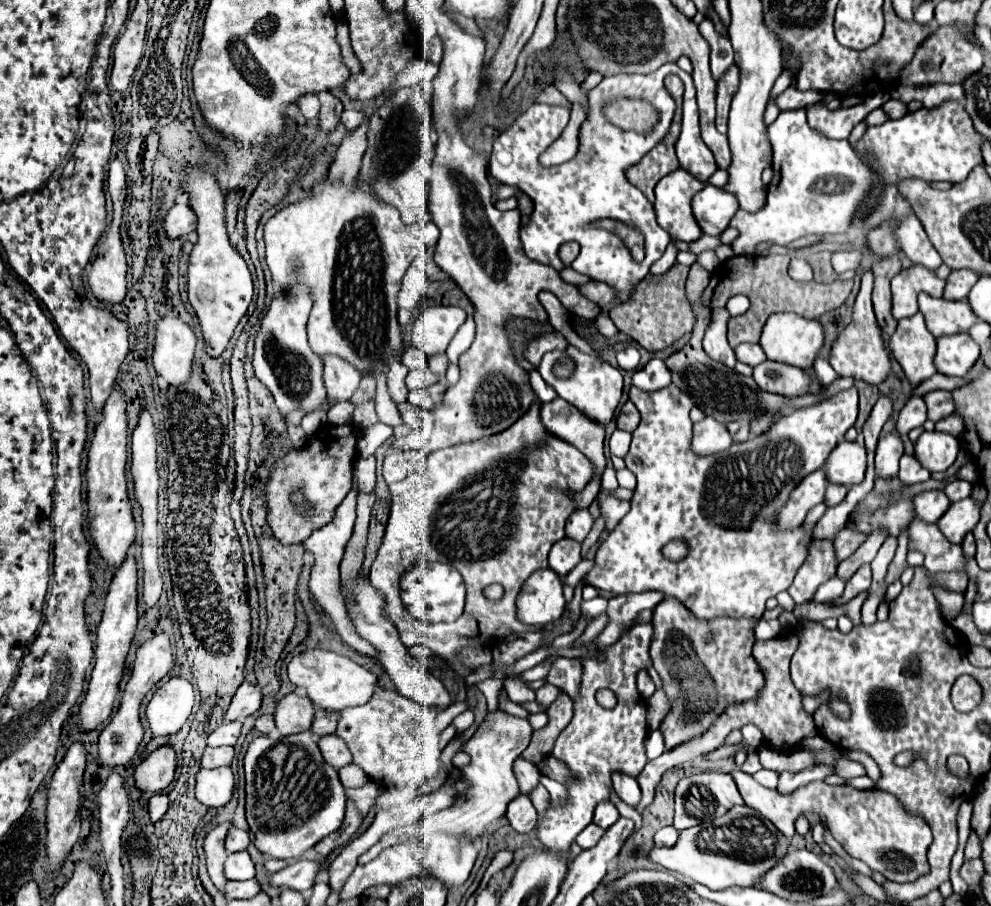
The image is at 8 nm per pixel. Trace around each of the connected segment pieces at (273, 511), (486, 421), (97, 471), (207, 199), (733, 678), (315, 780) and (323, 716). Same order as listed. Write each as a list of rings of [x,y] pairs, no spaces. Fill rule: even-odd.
[[[326,425],[322,427],[304,449],[292,449],[272,471],[266,487],[266,501],[268,501],[268,525],[274,537],[288,545],[288,543],[302,543],[310,537],[310,533],[332,519],[334,509],[350,491],[352,479],[352,463],[356,455],[356,427],[354,425]],[[294,489],[302,489],[306,499],[314,505],[310,515],[300,515],[292,501],[290,493]]]
[[[442,15],[442,23],[436,25],[438,37],[444,43],[444,57],[434,79],[434,125],[438,129],[438,143],[428,197],[432,221],[440,229],[434,261],[472,301],[476,311],[476,339],[472,347],[460,357],[460,379],[454,387],[448,387],[448,399],[442,401],[444,407],[440,405],[440,409],[426,411],[412,405],[412,420],[420,420],[420,424],[408,436],[392,444],[390,451],[393,451],[394,444],[404,451],[393,451],[386,455],[386,483],[400,481],[412,473],[424,473],[426,461],[434,451],[496,435],[514,425],[528,411],[537,397],[528,383],[528,373],[520,369],[512,357],[508,337],[504,335],[504,323],[508,317],[526,317],[546,323],[548,313],[538,301],[538,293],[542,289],[558,295],[562,305],[568,311],[576,311],[580,317],[594,319],[600,311],[596,303],[584,299],[578,293],[576,285],[564,283],[558,271],[548,265],[524,259],[518,239],[518,211],[500,213],[492,203],[484,203],[480,185],[468,187],[472,181],[484,181],[488,167],[488,155],[468,147],[458,133],[462,115],[470,113],[478,101],[478,75],[484,61],[484,39],[468,35],[454,19],[448,19],[446,15]]]
[[[114,385],[110,397],[102,407],[102,419],[96,425],[94,439],[88,451],[88,469],[86,469],[90,535],[100,555],[114,567],[120,567],[136,535],[136,521],[132,515],[132,503],[128,497],[128,483],[126,483],[126,441],[128,441],[126,395],[118,385]]]
[[[200,167],[186,171],[186,177],[184,189],[190,195],[190,207],[198,215],[198,243],[192,249],[188,265],[188,299],[198,315],[208,355],[220,357],[228,347],[236,325],[248,313],[252,277],[244,259],[228,241],[224,227],[224,195],[216,185],[216,179]]]
[[[664,599],[656,605],[652,613],[654,635],[650,657],[670,701],[670,711],[660,725],[666,751],[708,731],[730,705],[756,699],[762,693],[764,671],[752,657],[756,623],[758,619],[746,617],[696,623],[696,619],[688,615],[688,609],[682,603],[676,603],[676,599]],[[702,653],[704,663],[698,661]]]
[[[310,731],[282,737],[278,741],[272,741],[266,735],[254,739],[246,751],[244,769],[246,769],[246,819],[256,837],[254,845],[264,855],[286,861],[298,859],[306,849],[314,847],[320,839],[324,839],[342,825],[346,809],[344,787],[338,779],[338,771],[322,759],[322,753],[316,741],[312,741]]]
[[[318,709],[316,715],[314,715],[314,723],[312,723],[312,731],[316,735],[328,735],[328,733],[334,733],[336,731],[336,725],[338,725],[338,719],[340,719],[340,713],[338,711],[324,711],[324,709]]]

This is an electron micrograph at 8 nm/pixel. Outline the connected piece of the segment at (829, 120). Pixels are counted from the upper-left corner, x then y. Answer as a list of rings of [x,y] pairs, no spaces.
[[[880,91],[874,95],[868,95],[864,103],[848,109],[838,109],[838,111],[828,111],[826,107],[810,105],[806,107],[808,113],[808,125],[822,133],[826,139],[848,139],[850,131],[854,129],[856,123],[860,123],[870,111],[882,107],[890,99],[890,93]]]

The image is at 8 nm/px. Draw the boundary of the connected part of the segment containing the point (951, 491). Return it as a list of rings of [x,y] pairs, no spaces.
[[[954,481],[954,483],[950,483],[946,489],[944,489],[944,493],[948,495],[948,499],[950,501],[960,501],[960,499],[966,499],[966,497],[970,497],[972,495],[972,483],[968,483],[968,481]]]

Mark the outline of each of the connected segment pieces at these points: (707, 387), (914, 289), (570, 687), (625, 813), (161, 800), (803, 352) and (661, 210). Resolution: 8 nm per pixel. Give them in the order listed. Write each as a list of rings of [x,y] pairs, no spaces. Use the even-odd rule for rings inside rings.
[[[694,263],[690,267],[690,275],[688,275],[688,281],[686,281],[686,293],[688,293],[688,299],[692,301],[692,305],[694,305],[698,321],[696,321],[696,327],[692,331],[692,339],[688,341],[688,345],[682,351],[678,351],[678,353],[674,353],[672,357],[666,359],[666,367],[672,373],[672,383],[676,387],[680,387],[684,393],[688,393],[696,407],[700,407],[706,415],[712,415],[714,419],[718,419],[724,425],[728,425],[732,421],[746,423],[746,421],[762,417],[766,413],[780,413],[786,407],[790,411],[794,411],[798,407],[810,405],[808,395],[806,397],[796,397],[796,399],[786,399],[786,397],[780,397],[780,395],[766,393],[766,409],[764,409],[764,399],[760,397],[762,391],[760,391],[760,387],[756,385],[756,381],[752,377],[742,377],[734,369],[728,369],[728,367],[724,367],[722,363],[718,363],[714,359],[708,359],[706,351],[702,349],[702,337],[704,337],[704,331],[710,325],[710,309],[700,305],[700,293],[704,291],[704,287],[708,287],[710,275],[712,273],[708,269],[704,269],[702,265],[698,265],[698,263]]]
[[[912,265],[902,269],[892,279],[892,315],[896,319],[912,317],[918,313],[918,293],[928,293],[932,297],[942,297],[946,281],[936,277],[934,269],[924,265]]]
[[[562,659],[554,661],[554,685],[564,689],[572,701],[580,697],[580,683],[582,683],[582,659]]]
[[[613,787],[610,788],[610,801],[616,805],[616,808],[618,809],[620,816],[632,819],[635,823],[634,831],[638,830],[642,825],[642,816],[641,814],[634,809],[633,807],[625,804],[616,794]]]
[[[154,793],[152,797],[150,797],[150,803],[148,803],[148,811],[150,811],[150,819],[152,821],[158,821],[164,813],[166,813],[166,809],[168,809],[168,795],[166,793]]]
[[[776,313],[764,325],[760,347],[764,349],[766,357],[772,361],[782,361],[796,367],[812,367],[820,349],[824,345],[824,327],[818,319],[806,319],[796,313]]]
[[[684,169],[672,171],[656,185],[654,211],[658,225],[678,241],[692,243],[702,237],[702,229],[694,219],[690,203],[704,185],[704,181]]]

